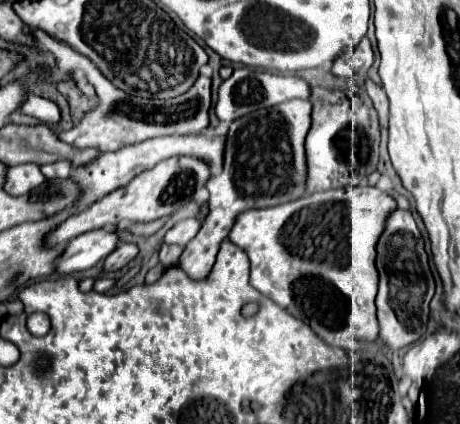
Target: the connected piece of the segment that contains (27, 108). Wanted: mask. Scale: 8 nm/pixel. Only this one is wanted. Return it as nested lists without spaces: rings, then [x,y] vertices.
[[[36,94],[28,96],[28,100],[22,106],[22,114],[34,116],[44,124],[58,124],[60,122],[60,108],[52,100],[36,96]]]

